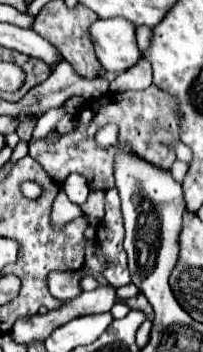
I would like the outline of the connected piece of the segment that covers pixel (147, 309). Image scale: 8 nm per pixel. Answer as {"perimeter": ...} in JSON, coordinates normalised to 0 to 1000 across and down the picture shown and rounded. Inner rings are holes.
{"perimeter":[[[695,832],[670,844],[606,855],[645,881],[675,878],[704,884],[724,895],[724,906],[754,912],[759,884],[724,847]]]}

